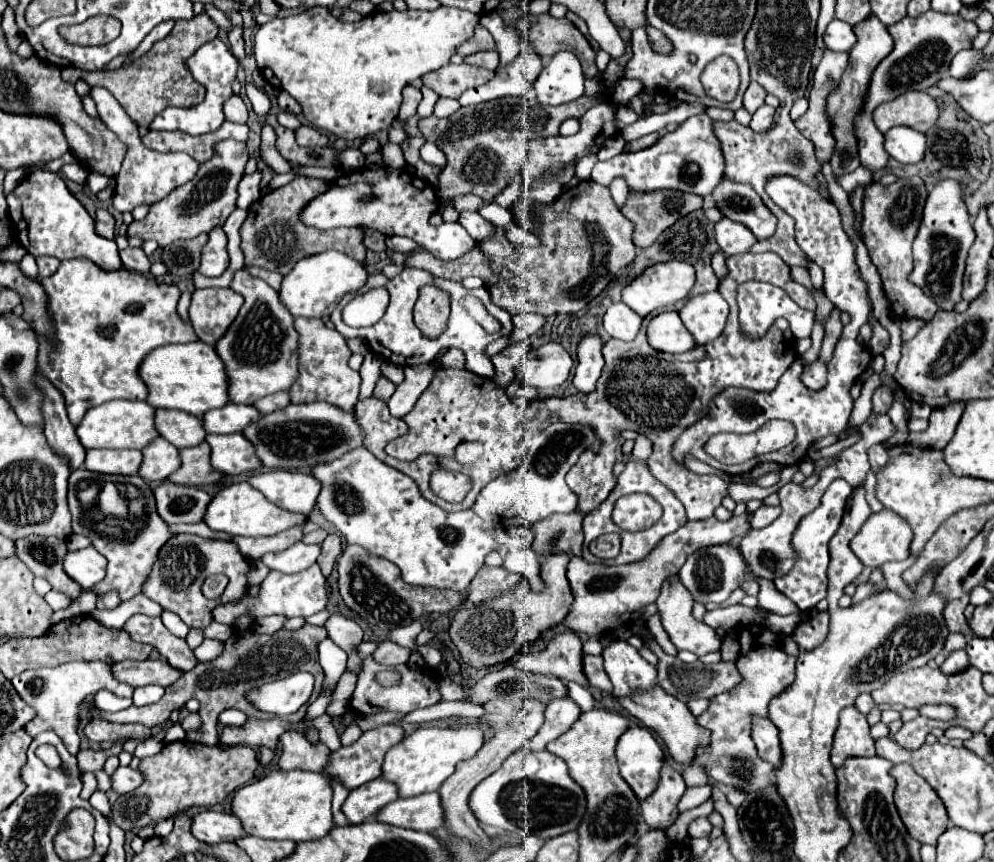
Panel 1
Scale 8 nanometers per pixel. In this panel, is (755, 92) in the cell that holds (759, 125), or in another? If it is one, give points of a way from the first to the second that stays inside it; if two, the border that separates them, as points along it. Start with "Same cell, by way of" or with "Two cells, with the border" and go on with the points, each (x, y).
Two cells, with the border (752, 115), (754, 115), (754, 112), (756, 112), (758, 108), (761, 108), (765, 104)

